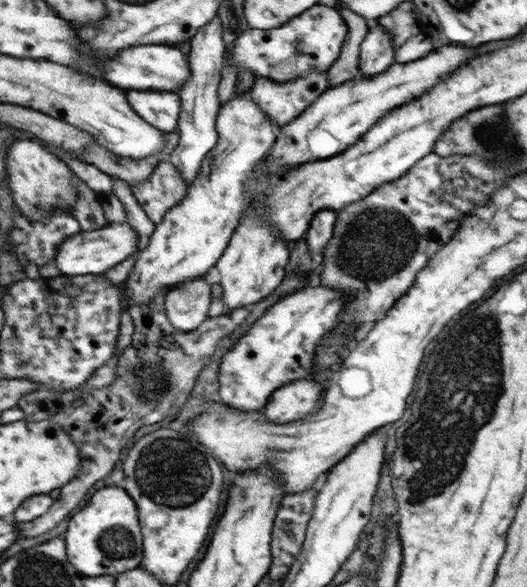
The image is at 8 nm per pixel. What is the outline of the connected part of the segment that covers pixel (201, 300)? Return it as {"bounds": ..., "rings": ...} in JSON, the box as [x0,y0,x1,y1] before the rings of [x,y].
{"bounds":[163,277,211,332],"rings":[[[205,277],[192,279],[168,290],[163,307],[169,323],[177,331],[192,332],[208,319],[211,285]]]}

